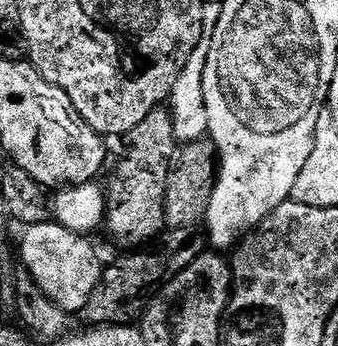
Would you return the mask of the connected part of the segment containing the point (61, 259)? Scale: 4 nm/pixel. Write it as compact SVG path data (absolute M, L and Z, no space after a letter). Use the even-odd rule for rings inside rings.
M54 220L28 226L23 233L23 262L26 273L34 278L44 294L64 312L82 311L99 283L101 265L95 259L95 250L81 234L67 230Z

